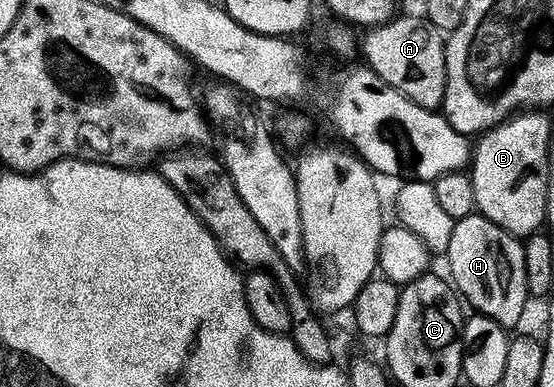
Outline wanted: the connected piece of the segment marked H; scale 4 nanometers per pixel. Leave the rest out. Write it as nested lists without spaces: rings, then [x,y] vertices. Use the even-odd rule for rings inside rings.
[[[476,212],[454,219],[445,260],[451,269],[449,278],[454,289],[468,307],[472,306],[470,309],[474,313],[489,316],[505,328],[512,328],[522,320],[529,295],[525,280],[525,252],[520,239]]]

